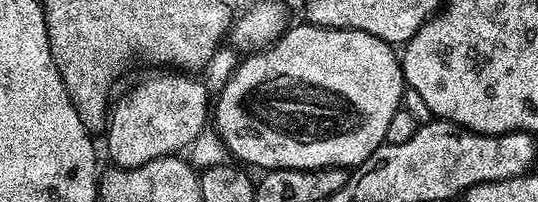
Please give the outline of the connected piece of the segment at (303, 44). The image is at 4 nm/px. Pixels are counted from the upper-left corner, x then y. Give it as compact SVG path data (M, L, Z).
M302 23L296 29L288 28L276 41L268 45L262 51L252 52L244 56L231 73L231 78L218 90L213 101L213 129L221 138L226 152L231 153L236 162L244 166L256 165L259 171L273 169L329 169L332 167L354 167L369 159L377 147L387 140L389 123L393 115L403 104L403 92L405 82L403 79L403 67L398 52L388 43L377 39L377 35L369 35L365 31L353 31L352 29L326 29L323 25Z

